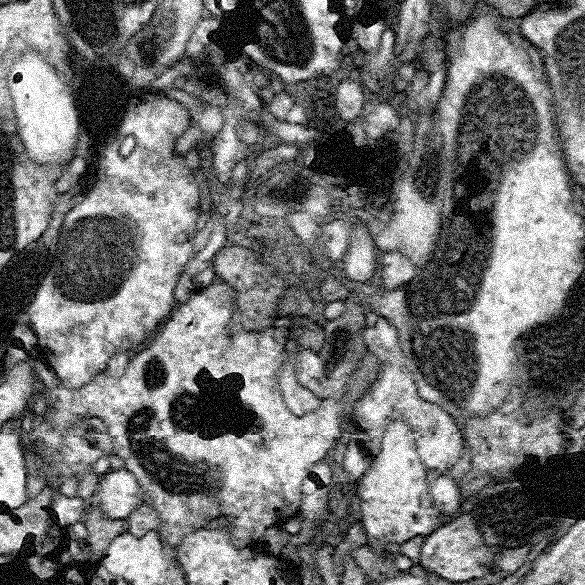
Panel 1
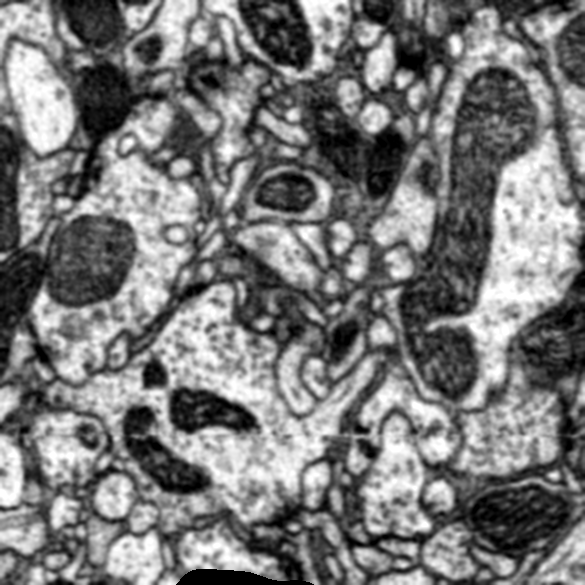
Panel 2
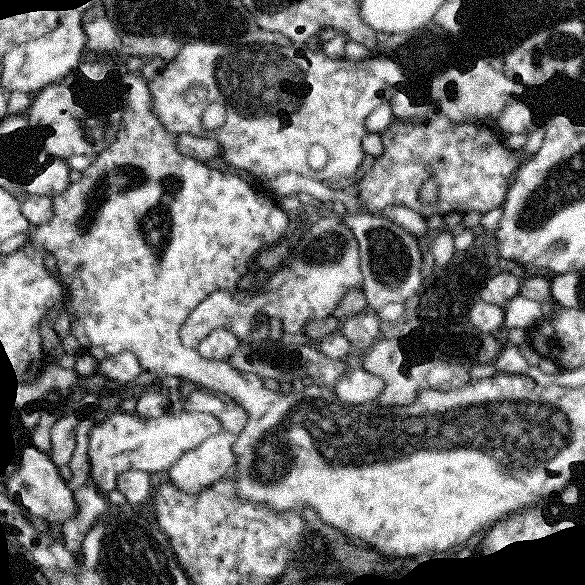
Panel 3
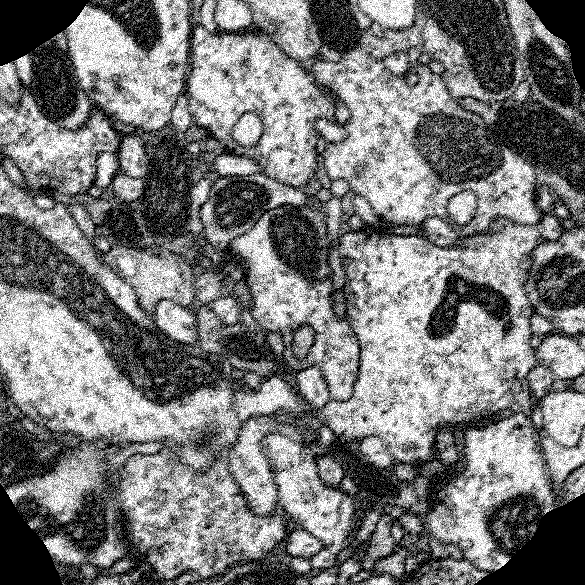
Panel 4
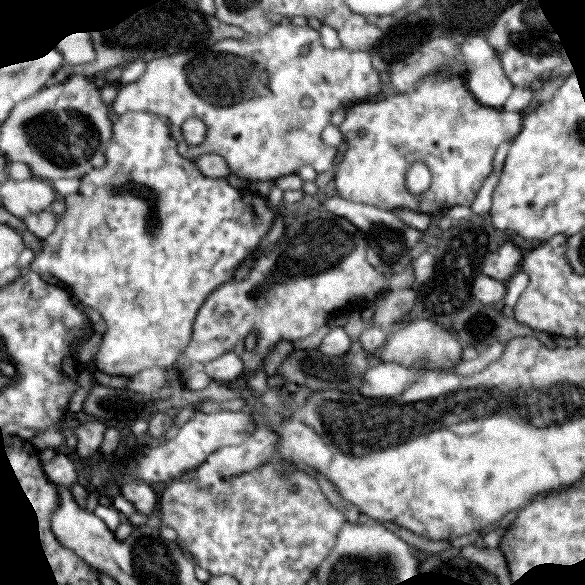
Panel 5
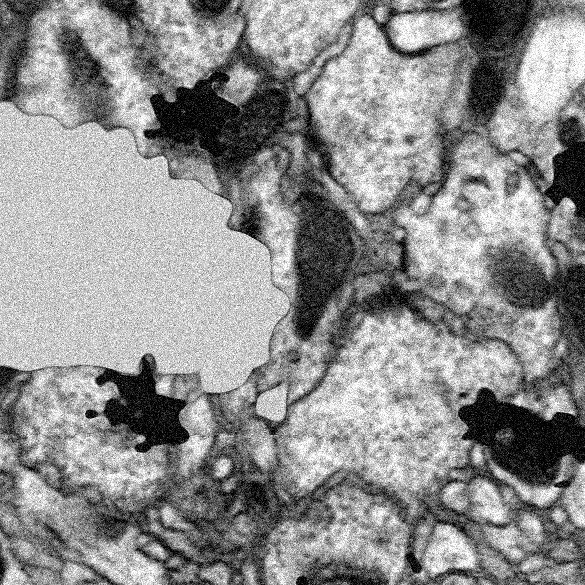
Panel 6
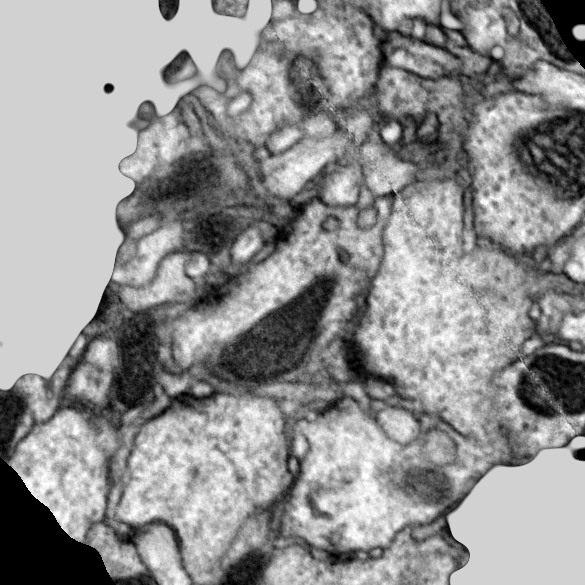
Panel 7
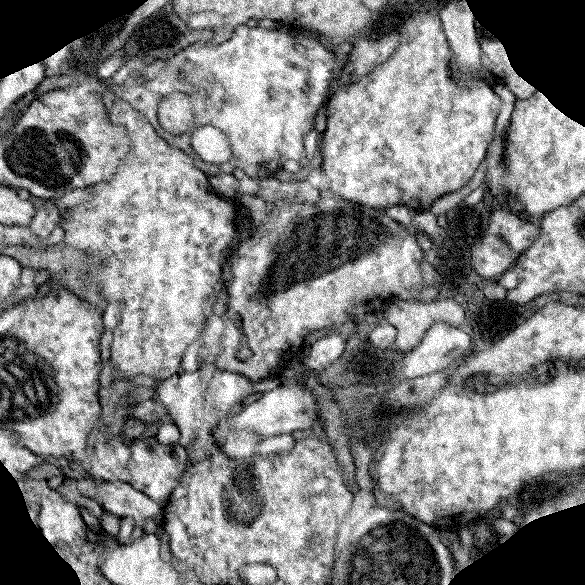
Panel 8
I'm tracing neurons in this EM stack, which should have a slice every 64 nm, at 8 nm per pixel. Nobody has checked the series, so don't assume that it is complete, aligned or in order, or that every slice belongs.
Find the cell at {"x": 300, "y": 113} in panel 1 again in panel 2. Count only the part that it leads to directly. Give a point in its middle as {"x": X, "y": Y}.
{"x": 294, "y": 114}

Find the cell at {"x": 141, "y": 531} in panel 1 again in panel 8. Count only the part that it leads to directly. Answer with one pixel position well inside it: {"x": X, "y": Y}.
{"x": 46, "y": 218}

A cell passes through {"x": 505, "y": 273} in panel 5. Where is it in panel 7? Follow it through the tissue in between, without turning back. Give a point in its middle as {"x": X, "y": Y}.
{"x": 87, "y": 383}

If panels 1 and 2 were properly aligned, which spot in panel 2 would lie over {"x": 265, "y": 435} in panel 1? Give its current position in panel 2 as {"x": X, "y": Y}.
{"x": 265, "y": 435}

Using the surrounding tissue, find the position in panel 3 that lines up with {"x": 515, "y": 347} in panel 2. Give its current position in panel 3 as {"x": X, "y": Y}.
{"x": 304, "y": 521}

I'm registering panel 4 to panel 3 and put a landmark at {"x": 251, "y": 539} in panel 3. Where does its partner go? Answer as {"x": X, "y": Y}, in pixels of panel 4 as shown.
{"x": 170, "y": 511}

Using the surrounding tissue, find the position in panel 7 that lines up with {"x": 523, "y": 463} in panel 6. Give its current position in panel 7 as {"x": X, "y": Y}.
{"x": 568, "y": 375}

